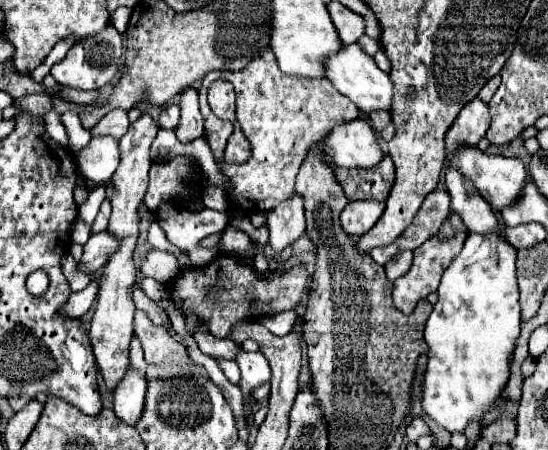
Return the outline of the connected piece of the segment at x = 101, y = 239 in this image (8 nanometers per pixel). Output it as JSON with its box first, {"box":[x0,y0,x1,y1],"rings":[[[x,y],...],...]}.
{"box":[79,231,119,271],"rings":[[[101,231],[89,237],[85,249],[83,249],[83,263],[79,263],[79,271],[99,271],[105,267],[107,259],[119,249],[119,237],[111,235],[109,231]]]}

